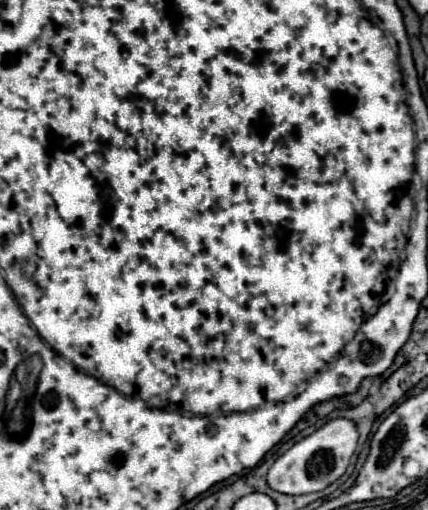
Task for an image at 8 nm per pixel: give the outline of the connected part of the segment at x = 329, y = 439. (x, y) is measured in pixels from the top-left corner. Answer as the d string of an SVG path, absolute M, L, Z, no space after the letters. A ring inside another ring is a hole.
M333 418L325 426L321 426L317 432L303 438L301 442L291 446L285 454L281 454L267 474L267 484L273 490L283 494L319 492L345 474L349 460L355 454L357 440L359 440L359 432L353 420Z

